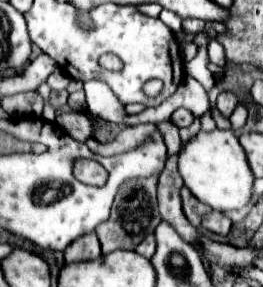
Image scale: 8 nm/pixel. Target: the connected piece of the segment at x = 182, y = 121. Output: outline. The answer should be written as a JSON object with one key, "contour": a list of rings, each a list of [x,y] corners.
{"contour":[[[180,107],[180,109],[176,109],[176,111],[172,113],[170,121],[172,121],[176,127],[188,127],[188,125],[194,121],[194,115],[192,115],[188,109]]]}

